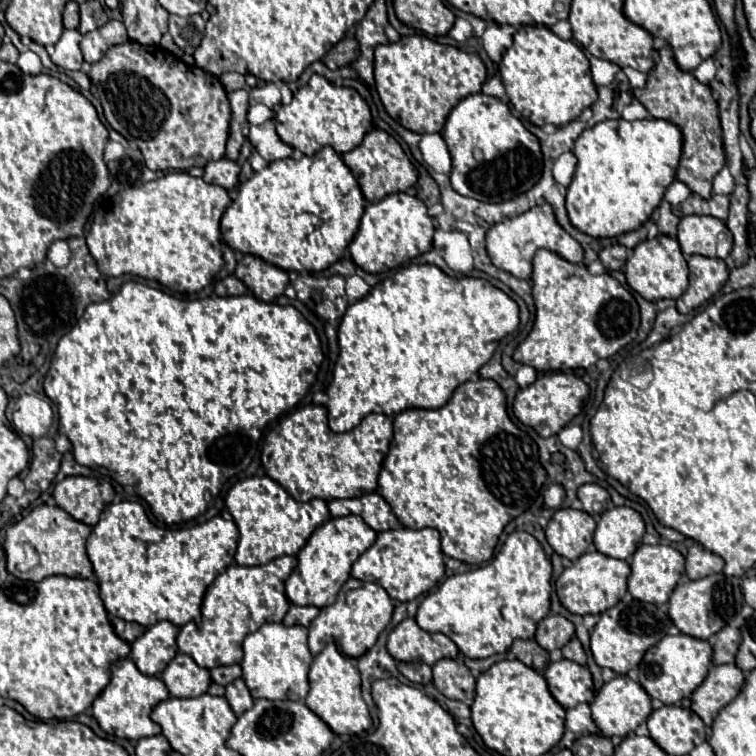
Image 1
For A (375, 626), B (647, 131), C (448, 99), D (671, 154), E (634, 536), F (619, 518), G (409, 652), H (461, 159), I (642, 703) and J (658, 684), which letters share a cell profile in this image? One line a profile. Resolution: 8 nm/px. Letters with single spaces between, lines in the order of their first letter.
A
B D
C
E F
G
H
I
J

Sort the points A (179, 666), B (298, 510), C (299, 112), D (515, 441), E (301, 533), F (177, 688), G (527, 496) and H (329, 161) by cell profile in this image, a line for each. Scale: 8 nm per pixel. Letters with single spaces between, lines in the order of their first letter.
A F
B E
C
D G
H

